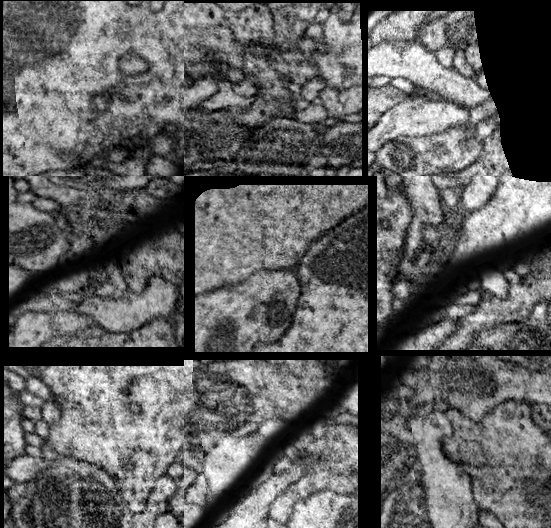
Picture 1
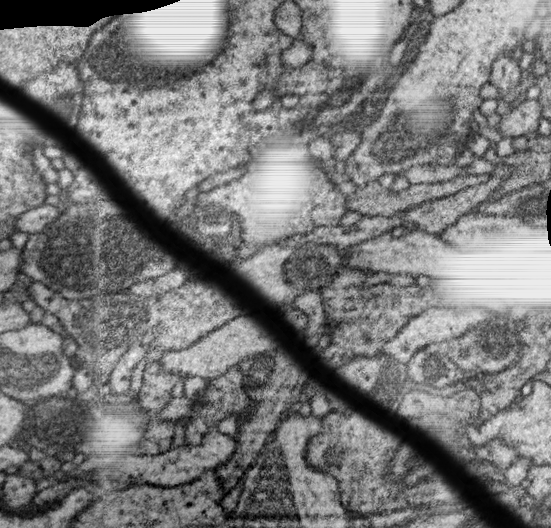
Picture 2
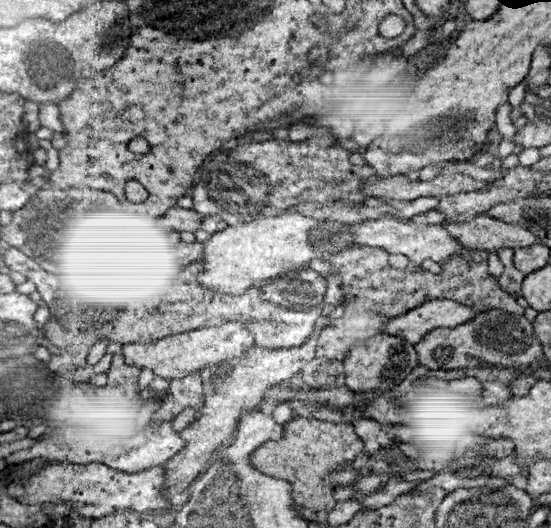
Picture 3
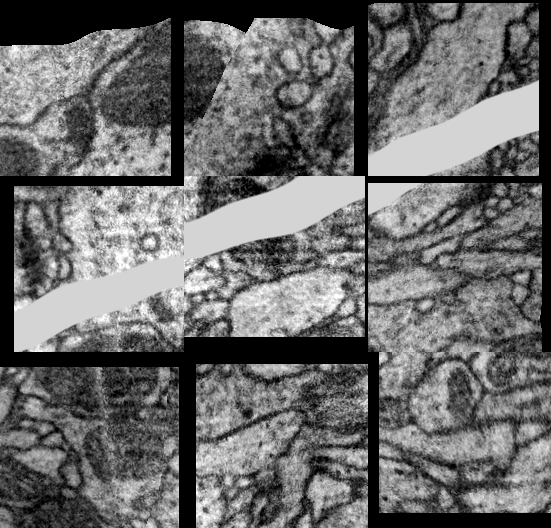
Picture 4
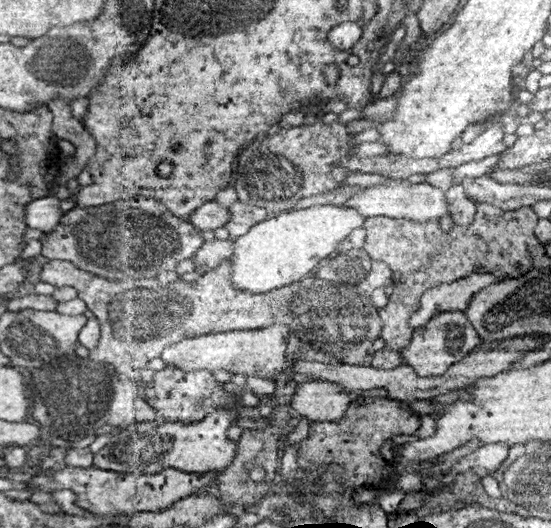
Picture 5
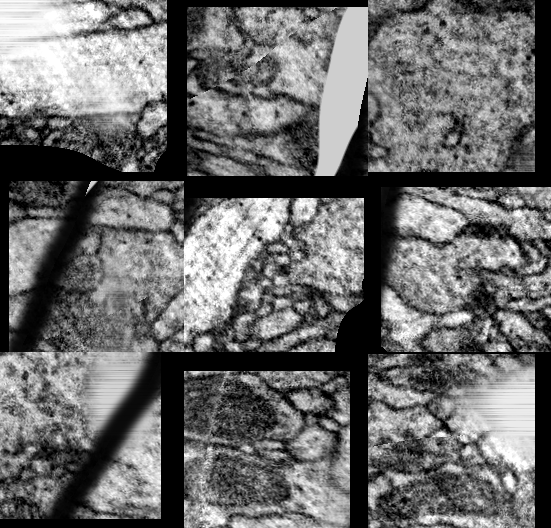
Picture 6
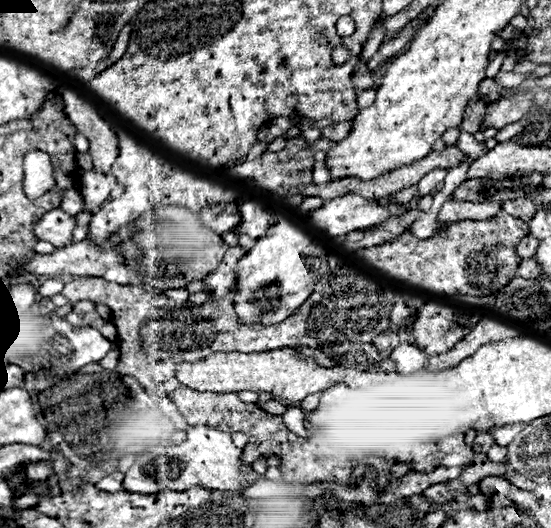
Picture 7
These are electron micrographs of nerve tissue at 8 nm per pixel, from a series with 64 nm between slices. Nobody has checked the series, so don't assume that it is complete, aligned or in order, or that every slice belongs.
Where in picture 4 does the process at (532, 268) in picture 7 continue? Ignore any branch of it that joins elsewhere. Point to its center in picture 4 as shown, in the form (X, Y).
(534, 309)

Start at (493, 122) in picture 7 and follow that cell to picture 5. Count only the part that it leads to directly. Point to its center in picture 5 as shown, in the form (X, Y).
(549, 98)

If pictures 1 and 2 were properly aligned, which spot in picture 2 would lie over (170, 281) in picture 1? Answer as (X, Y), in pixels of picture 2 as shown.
(234, 436)

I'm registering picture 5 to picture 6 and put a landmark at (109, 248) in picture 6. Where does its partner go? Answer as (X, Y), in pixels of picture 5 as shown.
(377, 236)

